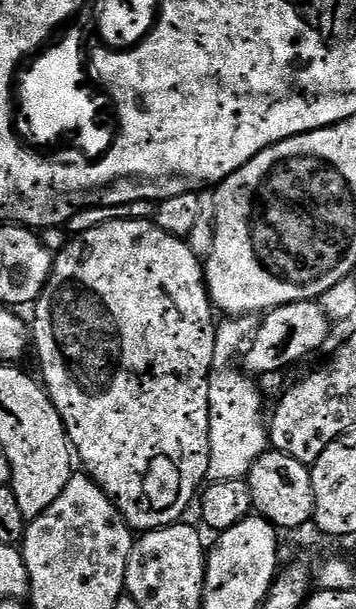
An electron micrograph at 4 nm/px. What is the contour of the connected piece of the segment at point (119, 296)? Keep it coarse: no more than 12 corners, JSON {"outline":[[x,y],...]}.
{"outline":[[150,219],[68,239],[41,383],[140,533],[209,470],[217,320]]}

